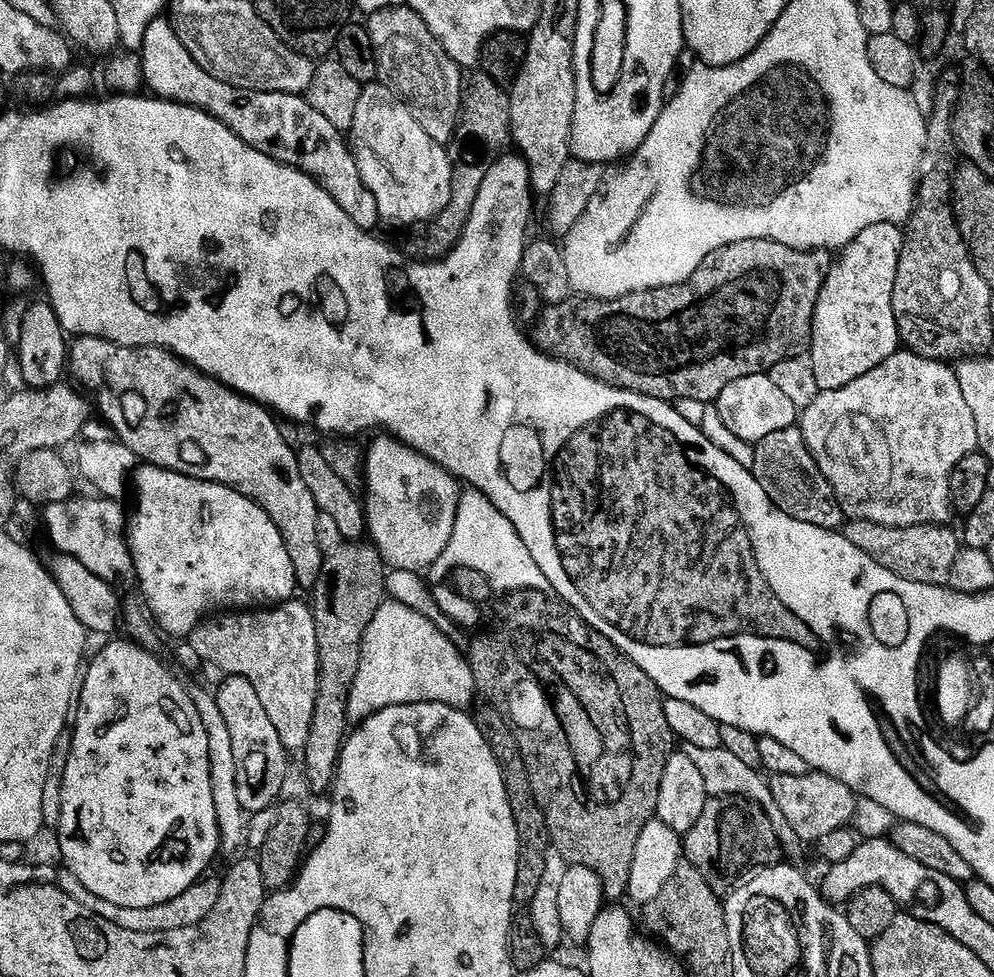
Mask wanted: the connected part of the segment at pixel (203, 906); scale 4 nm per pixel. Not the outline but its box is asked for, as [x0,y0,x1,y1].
[58,870,221,934]

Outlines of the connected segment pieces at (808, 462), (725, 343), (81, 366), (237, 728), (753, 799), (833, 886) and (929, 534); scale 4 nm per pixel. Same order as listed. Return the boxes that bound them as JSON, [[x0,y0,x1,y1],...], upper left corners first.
[[752,427,845,530],[530,240,834,405],[70,336,326,589],[214,676,290,813],[682,744,802,854],[822,839,934,906],[842,520,962,585]]

